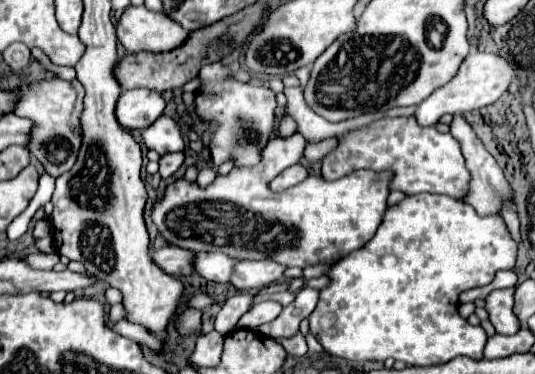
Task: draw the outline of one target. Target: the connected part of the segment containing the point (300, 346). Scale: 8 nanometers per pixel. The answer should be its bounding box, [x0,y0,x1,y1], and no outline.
[277,332,307,356]

